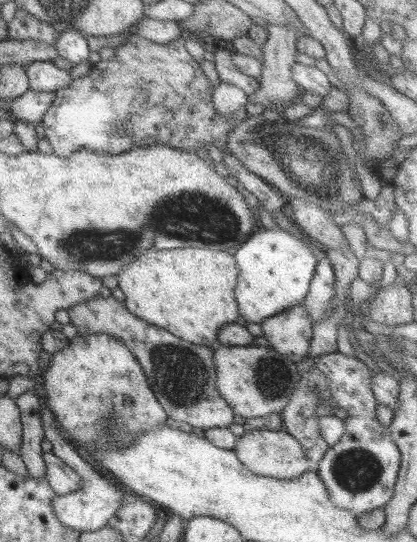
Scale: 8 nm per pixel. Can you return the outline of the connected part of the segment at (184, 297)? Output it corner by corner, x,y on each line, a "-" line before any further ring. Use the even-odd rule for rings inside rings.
185,247
144,251
124,266
117,279
125,294
125,308
132,315
193,345
215,347
219,329
237,323
240,317
234,295
239,273
234,254

